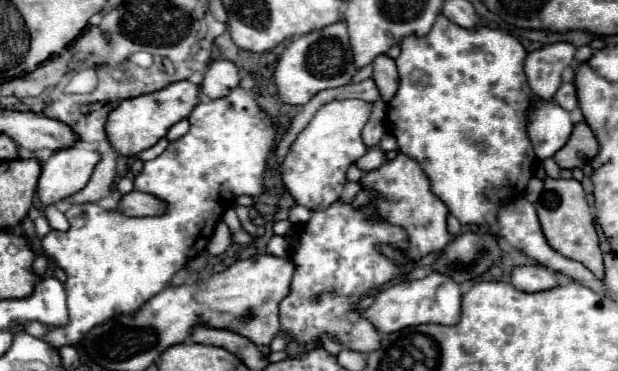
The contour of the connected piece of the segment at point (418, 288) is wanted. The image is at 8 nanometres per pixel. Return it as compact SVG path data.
M432 272L422 280L404 280L386 286L384 290L380 290L374 304L370 304L362 314L382 334L396 332L408 326L418 326L418 324L452 326L460 320L460 298L462 294L458 284L454 284L450 278L442 274Z

